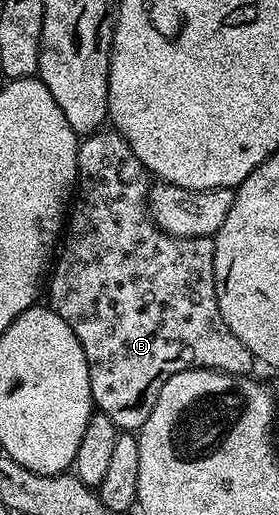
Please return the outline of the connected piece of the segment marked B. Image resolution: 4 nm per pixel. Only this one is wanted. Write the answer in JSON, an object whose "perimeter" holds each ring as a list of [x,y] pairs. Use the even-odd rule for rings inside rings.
{"perimeter":[[[99,131],[88,136],[79,146],[77,192],[74,194],[73,208],[70,210],[69,220],[66,222],[65,232],[61,237],[61,248],[58,250],[53,268],[49,273],[49,293],[51,289],[49,305],[50,308],[57,311],[57,315],[61,315],[61,319],[65,319],[65,323],[69,323],[69,327],[73,327],[73,335],[77,335],[77,339],[85,351],[94,408],[98,412],[109,415],[109,419],[113,419],[113,423],[119,430],[138,431],[145,423],[145,419],[149,419],[149,411],[153,411],[153,403],[157,399],[161,387],[165,387],[165,383],[169,383],[169,379],[173,379],[173,375],[190,369],[215,369],[219,373],[232,373],[241,377],[250,374],[251,368],[256,368],[257,362],[249,351],[249,347],[245,347],[245,343],[241,343],[241,339],[237,339],[237,335],[233,335],[229,331],[229,327],[221,315],[221,307],[217,307],[217,287],[213,271],[214,237],[174,237],[159,228],[151,220],[149,212],[147,200],[153,181],[147,169],[141,163],[141,159],[137,159],[137,155],[133,153],[133,147],[129,147],[129,143],[125,143],[122,135],[114,131],[103,132]]]}

